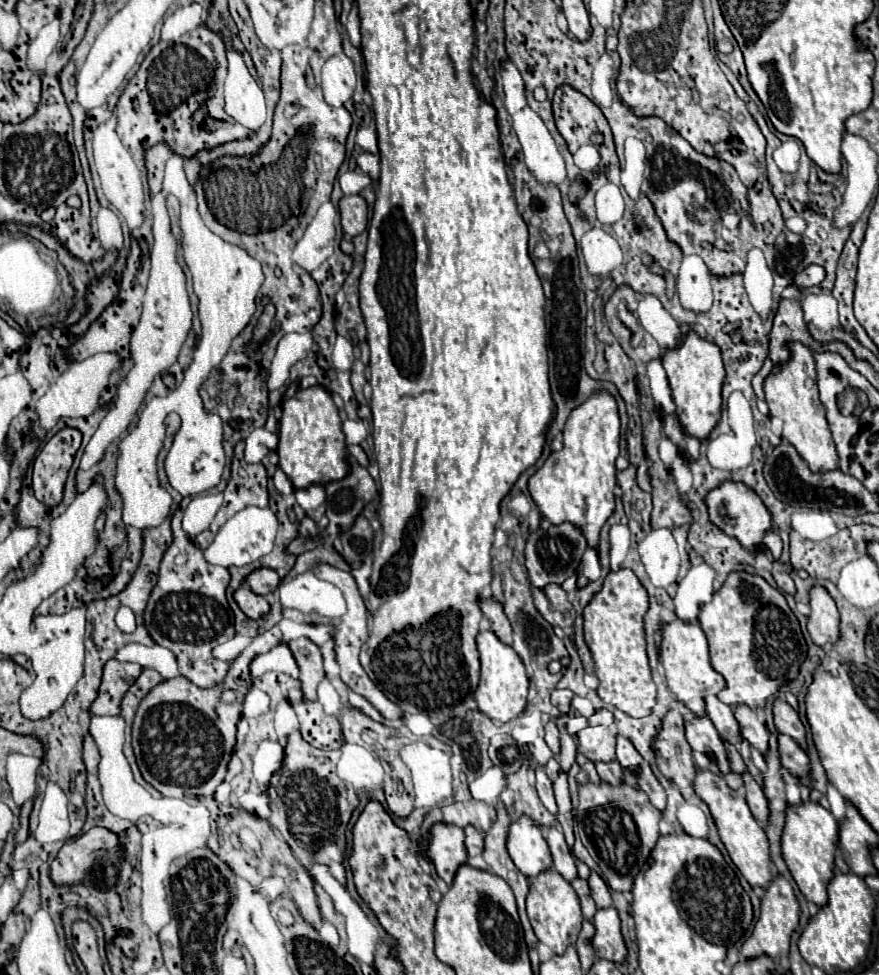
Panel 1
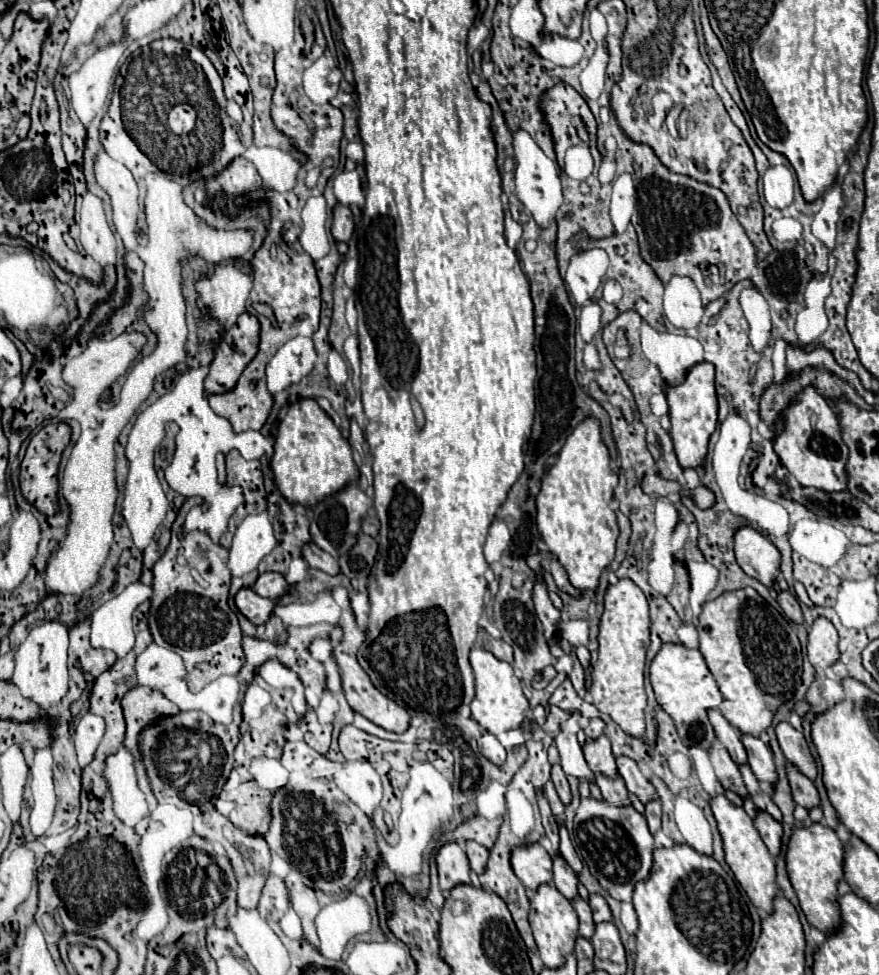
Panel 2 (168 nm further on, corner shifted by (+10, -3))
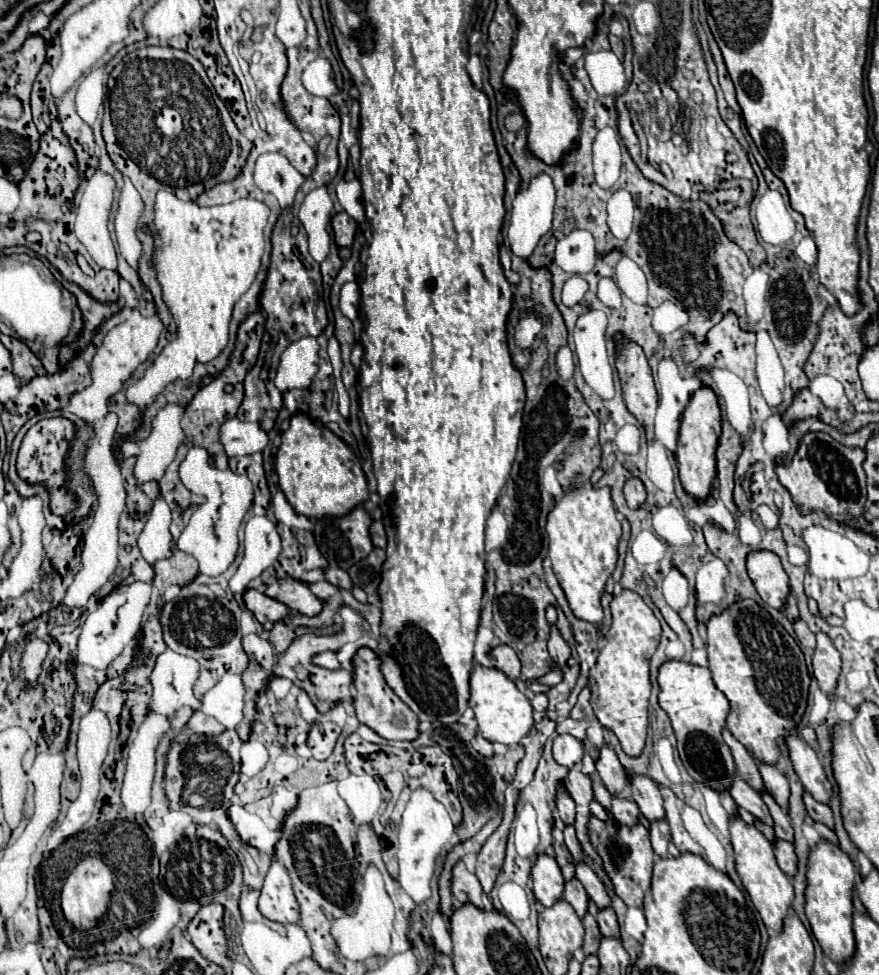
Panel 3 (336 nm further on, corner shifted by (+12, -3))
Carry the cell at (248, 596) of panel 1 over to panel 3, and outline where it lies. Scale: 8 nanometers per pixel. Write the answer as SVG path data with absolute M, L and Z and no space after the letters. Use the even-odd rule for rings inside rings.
M246 590L244 592L244 604L256 616L256 620L260 624L282 622L284 618L288 618L292 614L292 610L288 606L284 606L282 602L278 602L274 598L268 598L260 590Z

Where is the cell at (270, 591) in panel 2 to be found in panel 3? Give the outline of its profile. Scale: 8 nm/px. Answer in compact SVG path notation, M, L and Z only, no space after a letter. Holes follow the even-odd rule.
M284 578L266 588L266 596L286 604L290 610L304 616L318 616L322 612L322 602L310 592L310 588L294 578Z

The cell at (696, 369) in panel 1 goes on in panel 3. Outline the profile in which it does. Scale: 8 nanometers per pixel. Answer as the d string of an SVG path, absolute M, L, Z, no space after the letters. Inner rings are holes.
M702 386L690 400L688 408L682 414L682 424L680 424L680 438L678 438L678 450L676 450L676 460L678 460L678 472L680 472L680 482L692 498L698 502L704 502L716 480L716 448L718 448L718 438L720 438L722 426L720 426L720 408L714 392L706 386Z

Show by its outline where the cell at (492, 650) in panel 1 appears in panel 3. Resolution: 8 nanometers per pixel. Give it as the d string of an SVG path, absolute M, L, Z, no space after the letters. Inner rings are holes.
M478 666L470 676L470 708L476 714L478 730L488 742L500 742L506 746L518 746L524 736L528 736L534 726L532 704L530 700L516 688L516 684L496 668Z

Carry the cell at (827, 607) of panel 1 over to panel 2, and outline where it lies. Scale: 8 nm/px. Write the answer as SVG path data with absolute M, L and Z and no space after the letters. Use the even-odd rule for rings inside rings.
M816 618L808 632L808 660L816 670L826 670L838 660L838 632L828 618Z

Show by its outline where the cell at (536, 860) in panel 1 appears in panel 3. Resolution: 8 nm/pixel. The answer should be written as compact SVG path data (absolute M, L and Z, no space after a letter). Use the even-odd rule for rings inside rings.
M542 854L532 868L532 890L542 906L556 904L564 894L564 876L554 858Z

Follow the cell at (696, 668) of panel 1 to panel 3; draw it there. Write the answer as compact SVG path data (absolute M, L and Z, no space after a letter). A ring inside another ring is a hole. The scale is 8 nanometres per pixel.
M666 662L658 674L660 682L660 706L668 712L672 728L678 740L678 754L684 762L686 772L704 786L710 786L718 794L728 792L736 776L736 764L730 754L730 748L722 740L722 728L730 714L730 702L714 686L710 670L686 662Z

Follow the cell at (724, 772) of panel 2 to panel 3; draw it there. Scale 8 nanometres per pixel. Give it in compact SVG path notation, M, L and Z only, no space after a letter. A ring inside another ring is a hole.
M738 776L734 778L730 796L734 798L734 802L736 802L740 808L748 810L748 812L750 812L754 818L758 818L762 824L774 826L774 820L772 820L772 816L768 814L768 808L766 808L766 804L764 804L764 800L762 800L760 794L754 792L742 778L738 778Z

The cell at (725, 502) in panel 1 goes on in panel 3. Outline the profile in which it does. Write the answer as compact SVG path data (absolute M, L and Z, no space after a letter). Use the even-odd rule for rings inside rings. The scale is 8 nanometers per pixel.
M768 550L750 552L748 554L748 576L754 582L760 598L768 606L780 612L786 608L790 582L788 582L788 574L784 572L780 564L780 558L774 552L768 552Z

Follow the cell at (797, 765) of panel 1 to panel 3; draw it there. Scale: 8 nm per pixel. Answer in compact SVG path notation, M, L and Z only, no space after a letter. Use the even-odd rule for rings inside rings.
M804 794L804 804L806 804L806 810L808 810L808 816L810 816L814 822L820 822L820 824L828 826L830 830L834 830L832 810L830 810L826 804L816 802L810 794Z

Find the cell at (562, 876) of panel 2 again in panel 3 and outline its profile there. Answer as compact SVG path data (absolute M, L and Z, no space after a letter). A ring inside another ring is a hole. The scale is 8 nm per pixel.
M568 880L564 888L564 900L576 910L576 914L582 918L588 912L588 894L580 880Z

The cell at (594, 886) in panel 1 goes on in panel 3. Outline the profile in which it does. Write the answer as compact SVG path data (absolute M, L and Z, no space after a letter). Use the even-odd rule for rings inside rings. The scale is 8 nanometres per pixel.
M612 908L600 910L598 916L596 916L596 922L600 926L602 936L606 936L606 938L620 938L620 926L618 926L618 920L616 920L616 912Z

